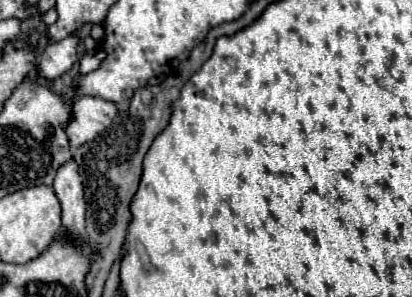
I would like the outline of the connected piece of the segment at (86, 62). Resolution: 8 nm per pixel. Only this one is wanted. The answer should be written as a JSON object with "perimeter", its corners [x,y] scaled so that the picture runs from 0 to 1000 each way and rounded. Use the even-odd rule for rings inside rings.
{"perimeter":[[[248,172],[204,178],[204,185],[199,185],[199,199],[194,199],[194,246],[218,246],[218,239],[228,239],[233,226],[243,226],[248,192],[252,192],[252,178],[248,178]]]}

